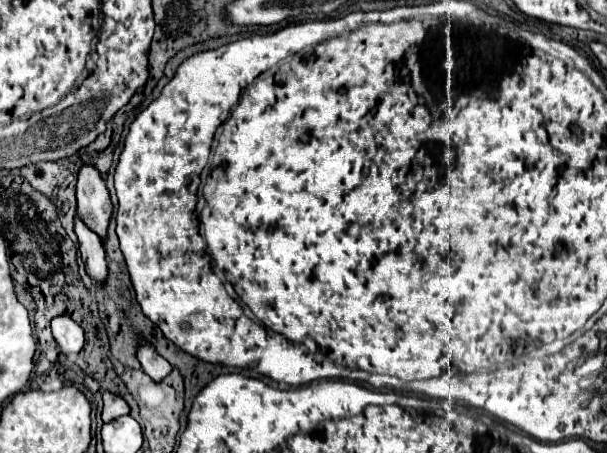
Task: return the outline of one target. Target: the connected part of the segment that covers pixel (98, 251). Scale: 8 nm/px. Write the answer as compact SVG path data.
M75 219L75 233L79 237L79 251L81 251L81 259L85 263L85 271L87 275L99 283L101 287L105 287L105 277L107 277L107 261L105 261L105 249L101 245L101 239L89 229L85 227L79 219Z

